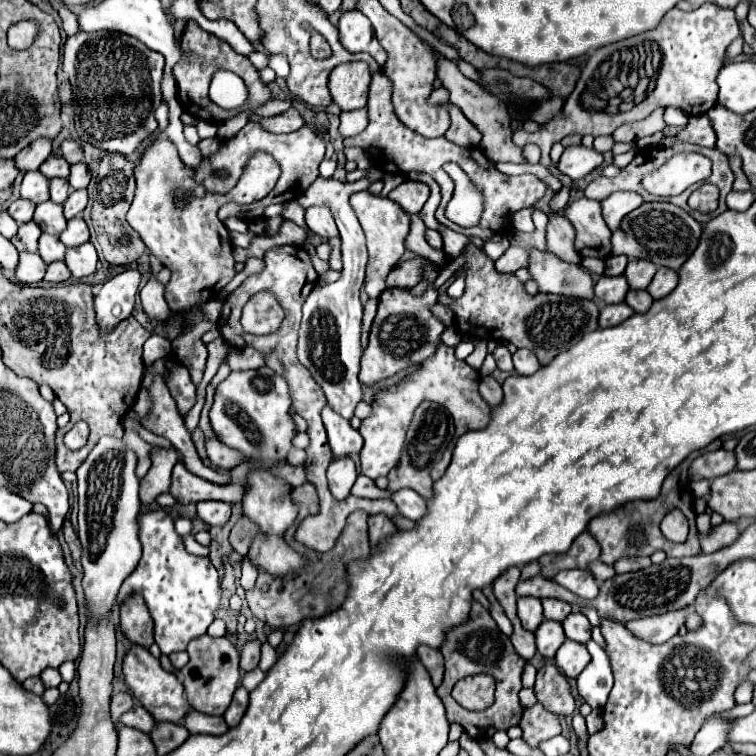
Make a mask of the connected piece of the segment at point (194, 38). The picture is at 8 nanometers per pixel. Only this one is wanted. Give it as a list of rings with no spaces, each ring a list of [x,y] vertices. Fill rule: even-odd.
[[[188,23],[188,29],[186,33],[182,35],[182,47],[188,51],[188,59],[182,59],[182,63],[176,63],[174,65],[174,77],[176,77],[176,84],[178,89],[178,99],[180,99],[180,105],[184,109],[184,113],[192,115],[196,121],[210,121],[210,123],[222,123],[234,115],[238,115],[240,111],[244,109],[254,109],[254,107],[260,107],[264,101],[268,101],[272,97],[270,89],[266,85],[260,83],[258,79],[258,71],[256,67],[248,61],[248,57],[236,53],[232,47],[218,39],[216,35],[200,29],[196,23]],[[220,69],[226,69],[226,71],[232,71],[236,75],[242,78],[246,87],[248,87],[248,103],[246,107],[240,107],[240,109],[232,109],[232,111],[224,111],[222,107],[216,107],[216,103],[210,101],[208,97],[208,85],[212,81],[212,75]]]

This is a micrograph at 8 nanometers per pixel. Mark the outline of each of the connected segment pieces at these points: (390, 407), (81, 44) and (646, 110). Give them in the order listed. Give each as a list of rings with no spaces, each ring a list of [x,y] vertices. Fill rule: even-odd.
[[[440,343],[436,353],[432,357],[428,357],[416,371],[406,375],[398,385],[392,385],[390,389],[384,389],[384,391],[378,391],[374,395],[374,401],[372,401],[372,413],[366,419],[362,419],[362,425],[358,429],[360,435],[364,437],[364,447],[360,451],[362,475],[376,479],[376,477],[388,475],[388,471],[398,465],[402,443],[406,437],[406,429],[412,421],[414,409],[422,401],[434,401],[434,403],[448,407],[448,411],[454,417],[455,425],[454,441],[448,444],[440,461],[434,463],[431,469],[433,481],[440,479],[444,475],[448,463],[451,462],[456,439],[466,431],[484,429],[490,421],[490,407],[482,399],[482,395],[478,393],[478,381],[480,381],[478,371],[472,369],[466,361],[456,359],[454,347]]]
[[[78,31],[76,35],[68,37],[64,43],[64,57],[62,57],[62,69],[68,75],[68,81],[72,85],[74,93],[74,125],[78,131],[78,137],[98,149],[110,151],[110,153],[122,153],[130,155],[134,153],[140,143],[150,137],[158,123],[154,119],[154,111],[162,101],[160,81],[162,81],[162,69],[164,69],[164,57],[158,51],[148,49],[138,39],[114,33],[114,31],[96,31],[96,33],[84,33]]]
[[[704,3],[700,9],[684,13],[674,7],[664,15],[656,29],[596,49],[584,65],[576,89],[566,99],[562,115],[548,121],[536,133],[516,130],[512,140],[521,148],[527,143],[536,143],[542,149],[539,163],[550,167],[552,145],[570,133],[592,137],[612,135],[620,125],[640,121],[658,107],[678,107],[686,115],[702,115],[716,105],[716,75],[724,65],[724,53],[728,45],[738,35],[740,25],[736,21],[734,9],[722,9],[714,3]],[[638,73],[646,73],[646,87],[648,83],[654,83],[652,91],[646,91],[644,97],[636,95],[636,87],[640,83],[636,77]]]

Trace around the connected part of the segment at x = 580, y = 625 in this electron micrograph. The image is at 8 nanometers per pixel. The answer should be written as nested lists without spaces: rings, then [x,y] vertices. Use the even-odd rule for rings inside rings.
[[[572,611],[564,621],[564,631],[566,637],[576,641],[576,643],[588,643],[590,641],[590,633],[592,633],[592,625],[586,619],[586,615],[582,611]]]

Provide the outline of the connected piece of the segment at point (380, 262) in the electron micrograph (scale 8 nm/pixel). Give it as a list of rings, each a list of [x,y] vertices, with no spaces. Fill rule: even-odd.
[[[370,191],[354,193],[350,197],[350,205],[366,233],[366,243],[368,243],[368,265],[366,265],[364,285],[366,285],[368,295],[378,295],[380,291],[386,289],[384,279],[386,279],[388,271],[400,261],[400,257],[404,253],[404,241],[410,231],[410,215],[398,203],[390,201],[388,197],[372,195]],[[372,291],[376,291],[376,293],[372,293]]]

